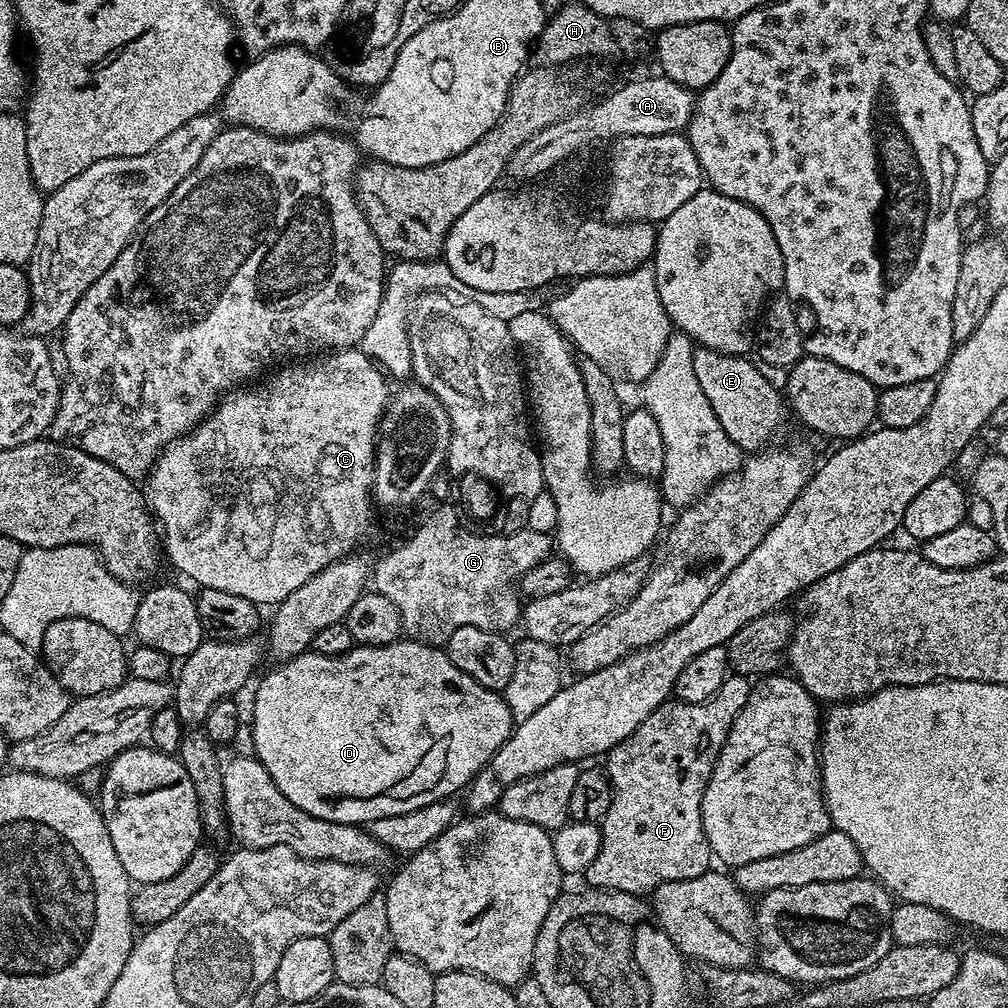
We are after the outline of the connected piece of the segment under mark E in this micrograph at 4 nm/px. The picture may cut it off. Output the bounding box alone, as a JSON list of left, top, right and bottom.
[692,347,786,454]

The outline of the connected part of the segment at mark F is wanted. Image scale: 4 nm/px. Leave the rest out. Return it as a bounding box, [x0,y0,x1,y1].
[582,674,751,894]

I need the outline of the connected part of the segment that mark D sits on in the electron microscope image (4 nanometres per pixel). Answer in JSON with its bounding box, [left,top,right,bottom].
[250,638,514,826]

